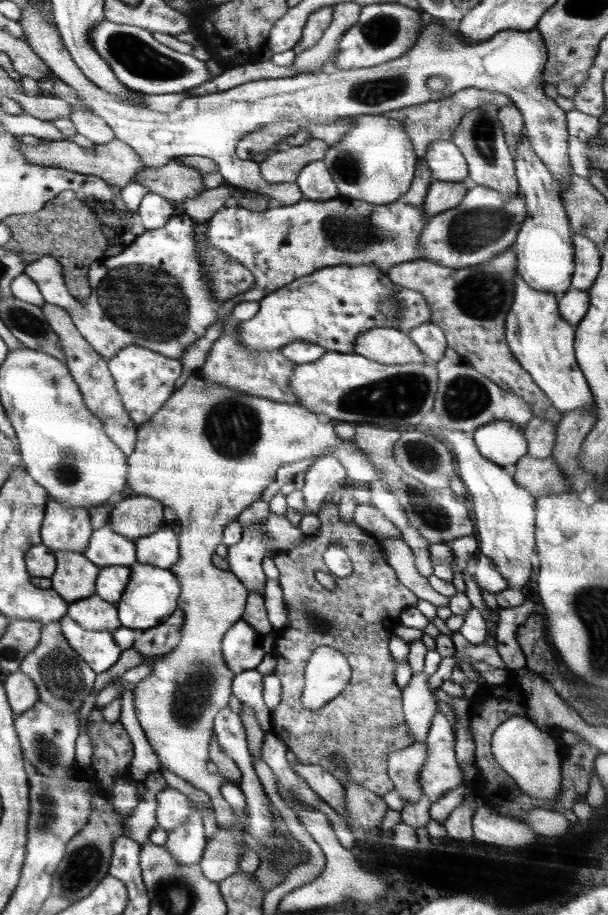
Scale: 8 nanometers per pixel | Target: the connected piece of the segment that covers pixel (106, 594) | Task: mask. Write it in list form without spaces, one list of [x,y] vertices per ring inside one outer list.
[[[128,566],[101,567],[96,594],[106,602],[116,604],[124,596],[130,578],[132,578],[132,569]]]

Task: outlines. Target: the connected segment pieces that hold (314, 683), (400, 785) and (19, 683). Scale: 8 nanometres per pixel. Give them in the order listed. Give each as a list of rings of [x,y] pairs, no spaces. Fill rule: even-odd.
[[[331,647],[316,648],[305,667],[305,687],[300,702],[304,708],[313,710],[343,692],[353,669],[346,657]]]
[[[425,741],[413,742],[404,750],[397,750],[387,757],[387,773],[392,779],[393,788],[405,804],[414,804],[424,796],[417,780],[426,759]]]
[[[20,670],[8,675],[5,692],[9,705],[13,706],[14,714],[19,715],[30,710],[41,698],[37,684]]]

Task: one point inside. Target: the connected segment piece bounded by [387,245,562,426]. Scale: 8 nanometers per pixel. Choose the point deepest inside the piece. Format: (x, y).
(470, 305)

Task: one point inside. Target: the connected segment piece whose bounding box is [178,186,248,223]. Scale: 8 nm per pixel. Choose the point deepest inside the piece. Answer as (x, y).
(201, 208)

